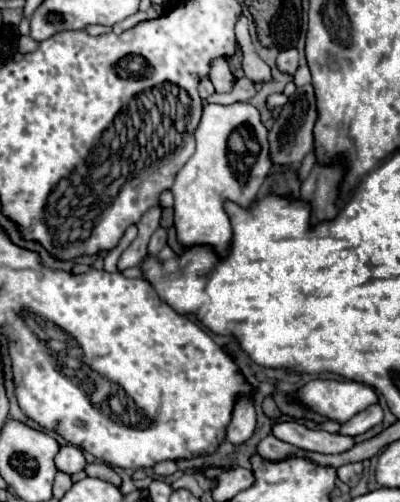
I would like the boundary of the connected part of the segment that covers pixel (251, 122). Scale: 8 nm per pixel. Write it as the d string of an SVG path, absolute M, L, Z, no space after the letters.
M233 102L231 106L203 106L203 116L195 130L195 152L177 172L171 188L175 196L173 208L177 208L177 238L183 246L187 246L187 242L211 242L215 250L227 246L231 222L227 222L227 214L223 214L223 198L231 198L231 202L239 202L239 206L247 206L247 202L255 200L271 170L267 134L269 130L261 122L261 112L253 104Z

